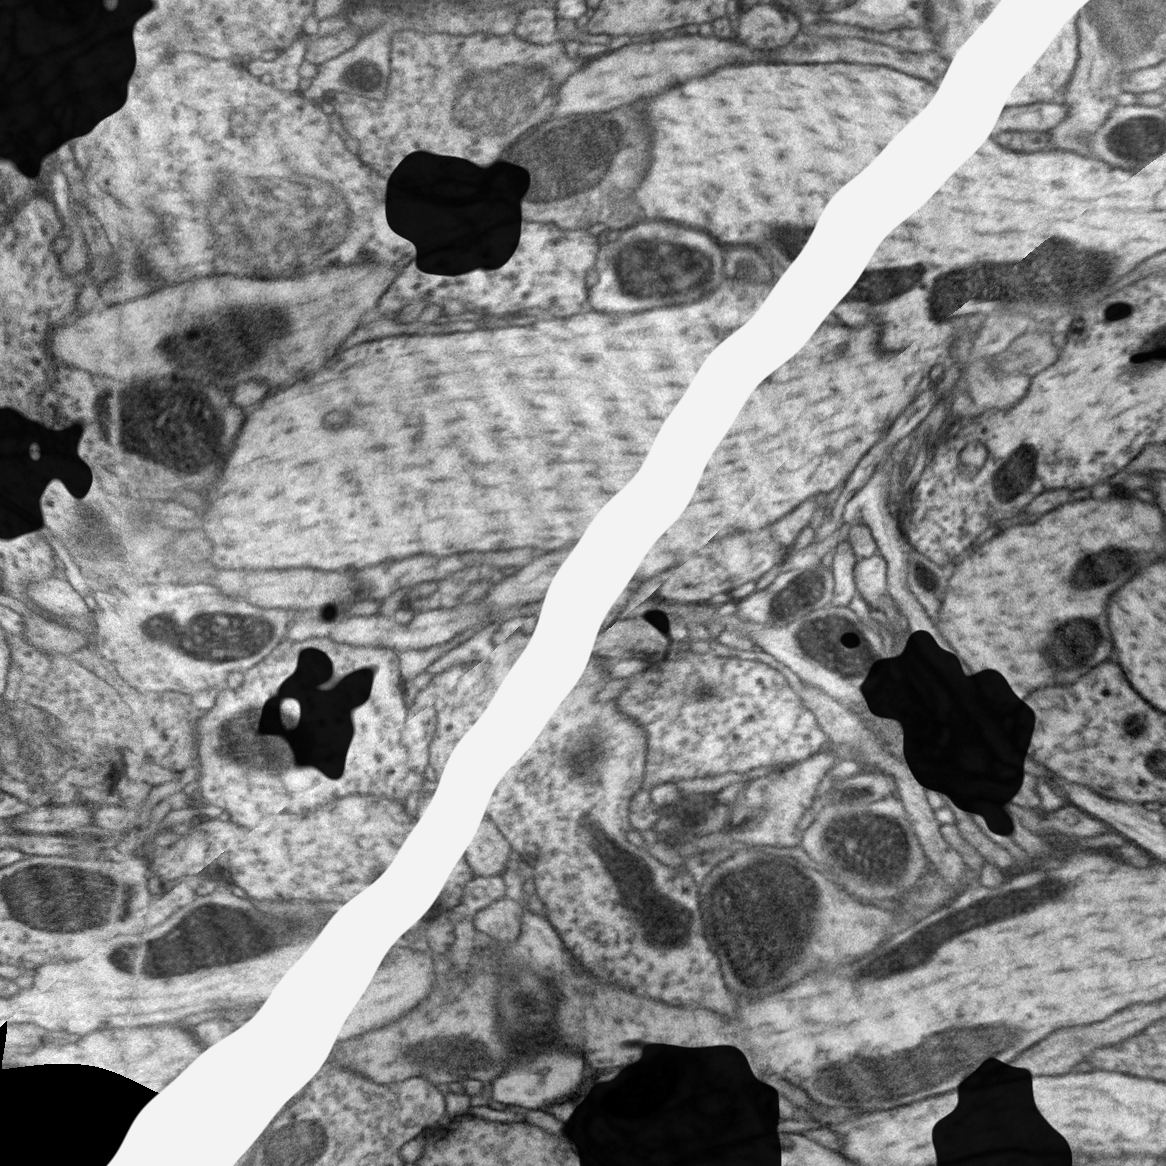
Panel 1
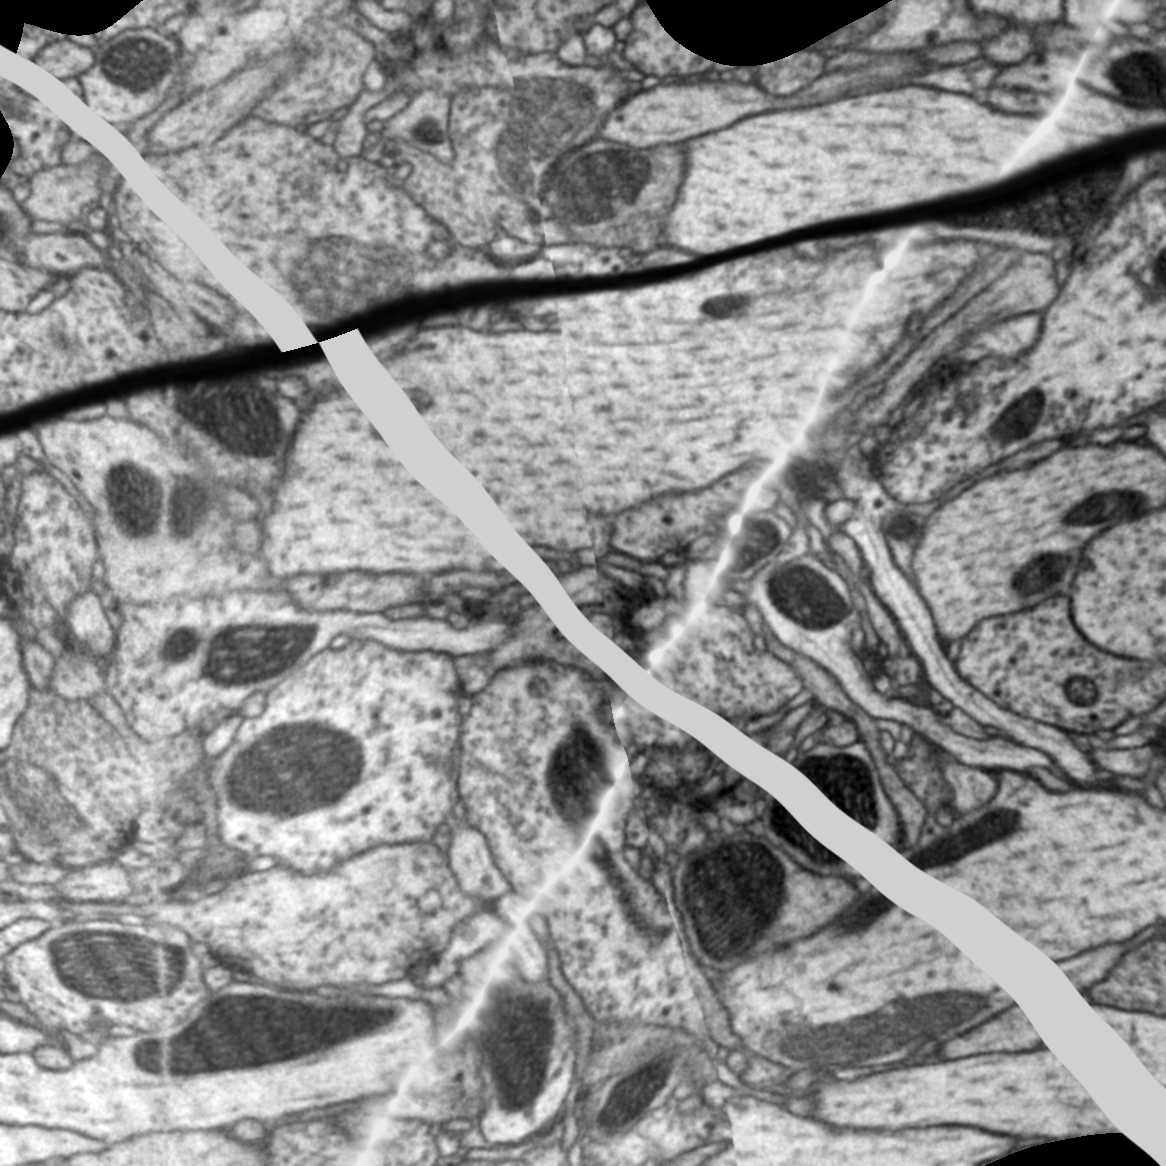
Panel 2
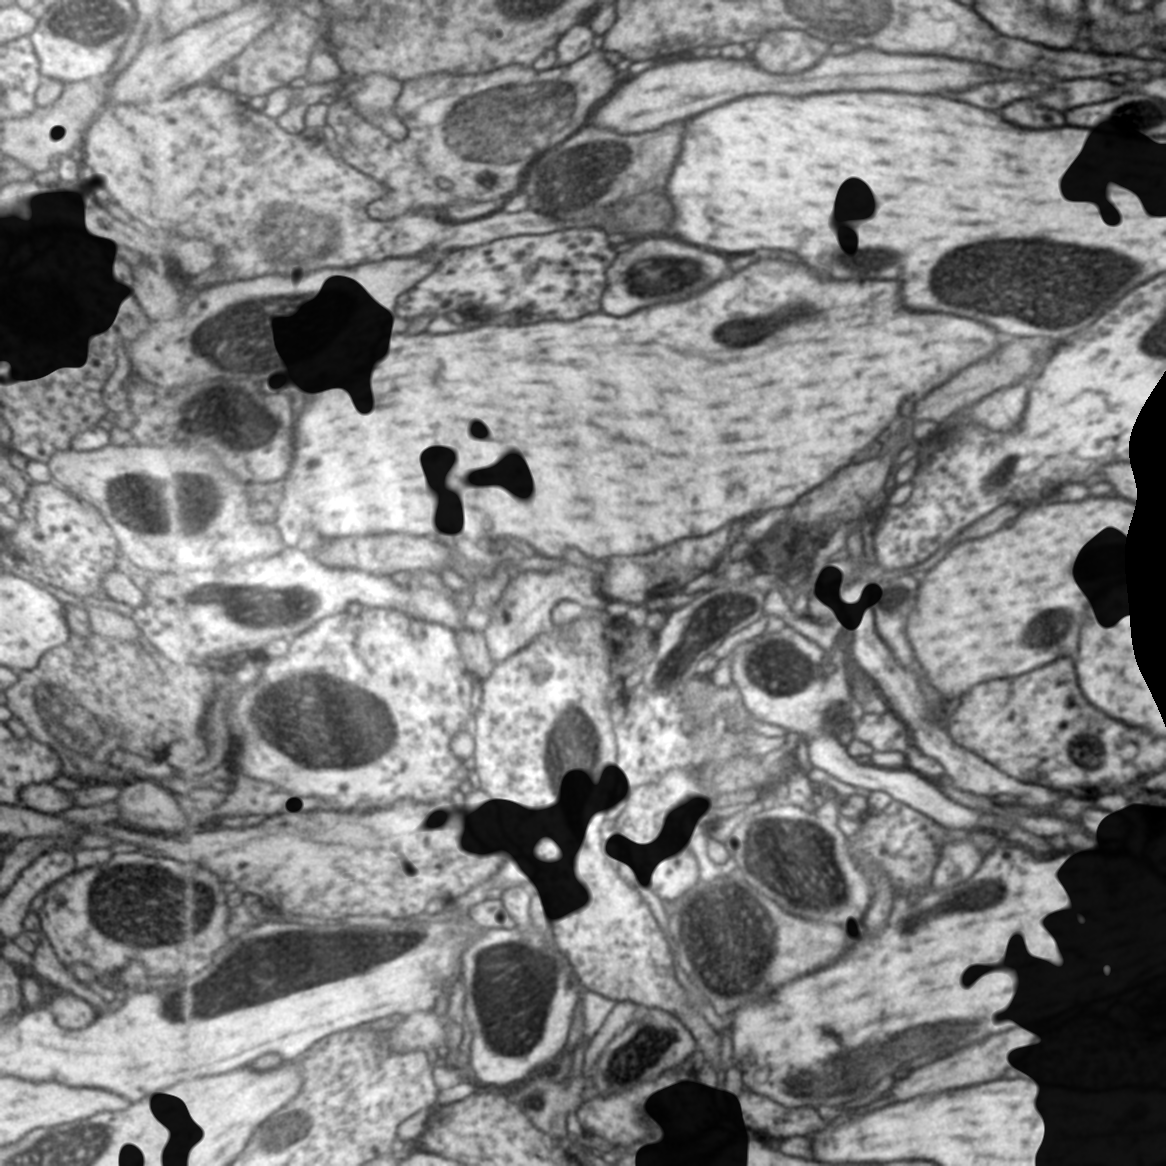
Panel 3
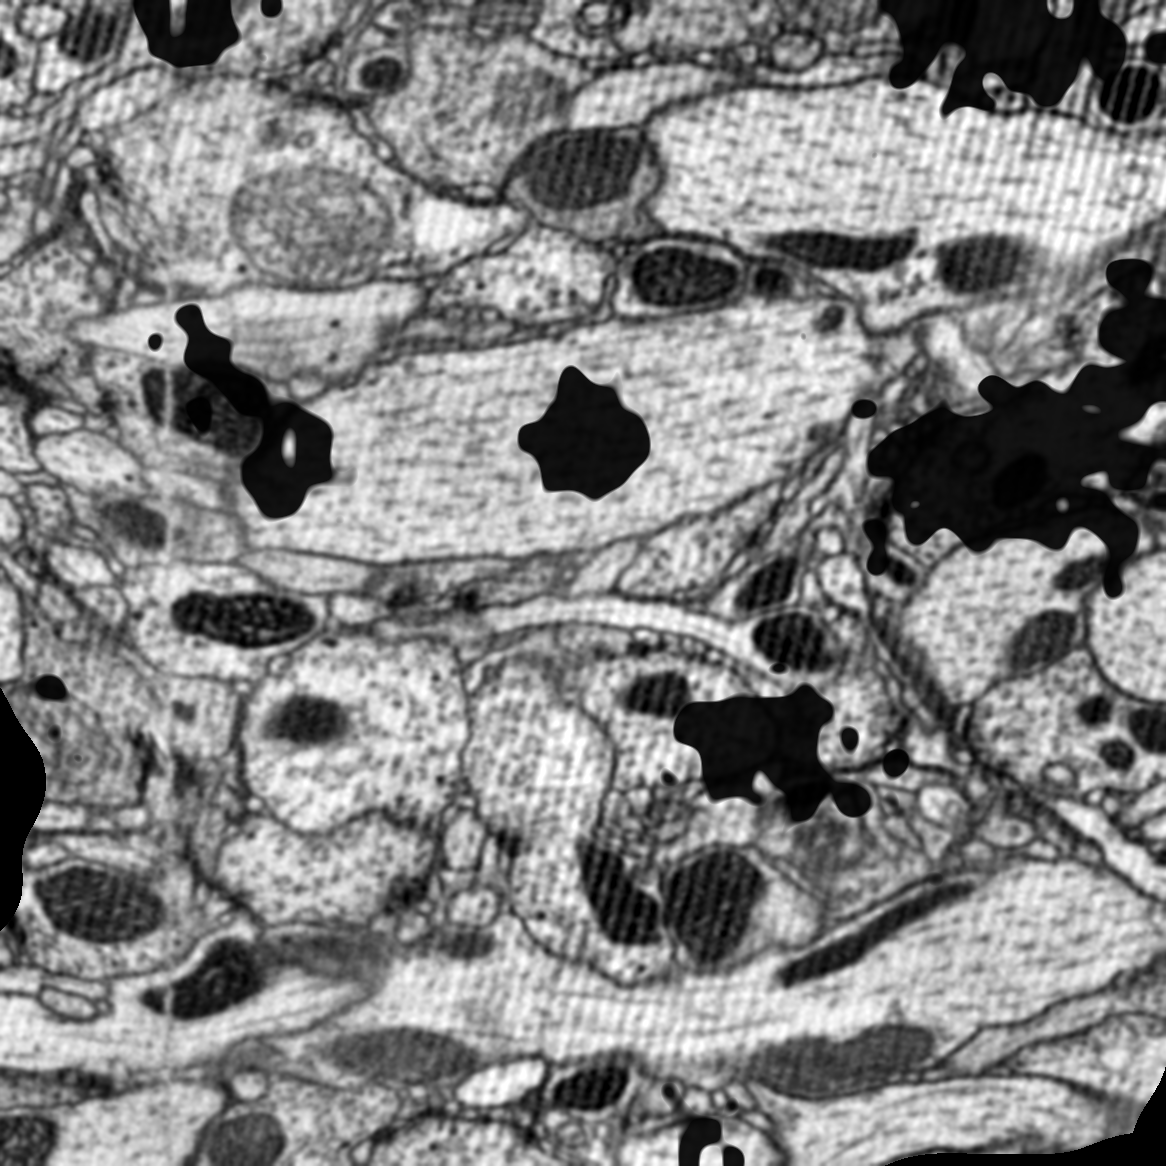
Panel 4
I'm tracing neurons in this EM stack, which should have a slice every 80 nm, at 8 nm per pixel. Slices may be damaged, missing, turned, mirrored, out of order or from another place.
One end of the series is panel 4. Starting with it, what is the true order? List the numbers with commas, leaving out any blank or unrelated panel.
4, 1, 2, 3

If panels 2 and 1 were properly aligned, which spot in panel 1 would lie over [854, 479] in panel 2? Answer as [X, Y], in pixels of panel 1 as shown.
[888, 536]

